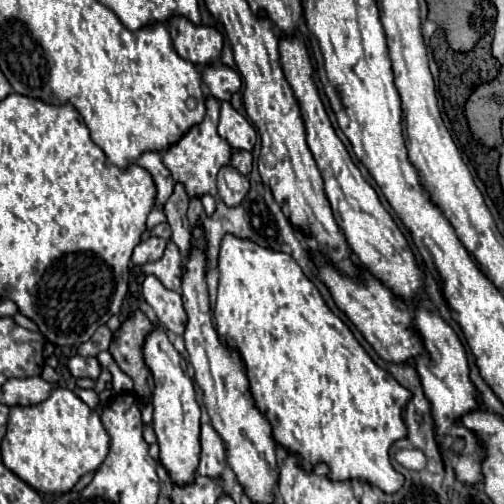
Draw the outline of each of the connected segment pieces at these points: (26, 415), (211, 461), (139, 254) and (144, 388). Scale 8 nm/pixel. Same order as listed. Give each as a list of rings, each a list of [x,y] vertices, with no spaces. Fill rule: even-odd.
[[[55,387],[55,389],[51,391],[51,395],[49,395],[45,401],[37,403],[37,405],[31,405],[31,407],[13,407],[11,413],[9,413],[9,421],[7,421],[7,433],[5,433],[3,441],[1,441],[1,459],[3,459],[5,467],[9,467],[17,477],[21,477],[27,485],[31,485],[31,487],[37,489],[39,493],[67,493],[67,491],[71,491],[71,489],[75,487],[75,483],[77,483],[83,475],[87,475],[89,471],[95,471],[95,469],[103,463],[103,459],[107,457],[107,451],[109,451],[109,435],[107,435],[107,431],[105,431],[105,427],[103,427],[103,423],[101,423],[101,419],[99,419],[99,415],[97,415],[97,411],[91,409],[91,407],[89,407],[87,403],[83,403],[73,391],[69,391],[69,389],[65,389],[65,387]]]
[[[201,425],[201,463],[197,475],[221,479],[223,469],[227,467],[227,451],[219,433],[211,425]]]
[[[151,237],[147,241],[141,241],[135,251],[133,251],[133,257],[131,261],[135,265],[145,265],[149,261],[159,261],[163,257],[163,251],[167,247],[167,241],[165,239],[159,239],[159,237]]]
[[[135,311],[113,333],[113,343],[109,347],[109,353],[117,361],[119,369],[133,379],[133,391],[141,399],[143,405],[147,405],[151,401],[151,389],[147,385],[149,369],[143,361],[141,345],[151,329],[153,329],[151,321],[141,311]]]

